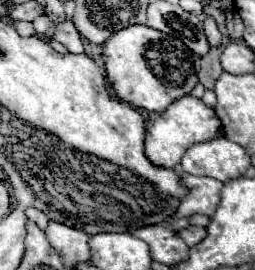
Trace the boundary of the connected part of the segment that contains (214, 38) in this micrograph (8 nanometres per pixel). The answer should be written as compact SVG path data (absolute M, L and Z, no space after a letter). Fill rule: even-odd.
M207 16L207 18L205 18L205 34L207 34L211 46L217 46L217 44L223 42L223 36L221 36L221 32L219 32L217 22L215 22L213 16Z

